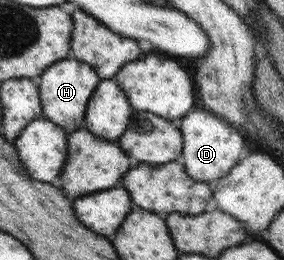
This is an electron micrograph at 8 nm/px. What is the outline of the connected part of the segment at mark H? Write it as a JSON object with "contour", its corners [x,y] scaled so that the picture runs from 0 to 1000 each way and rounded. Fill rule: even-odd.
{"contour":[[[243,215],[187,242],[127,312],[141,338],[144,408],[155,415],[162,458],[204,477],[204,488],[239,515],[296,488],[299,427],[342,350],[342,331],[356,323],[356,296],[345,292],[335,262],[313,242]]]}

